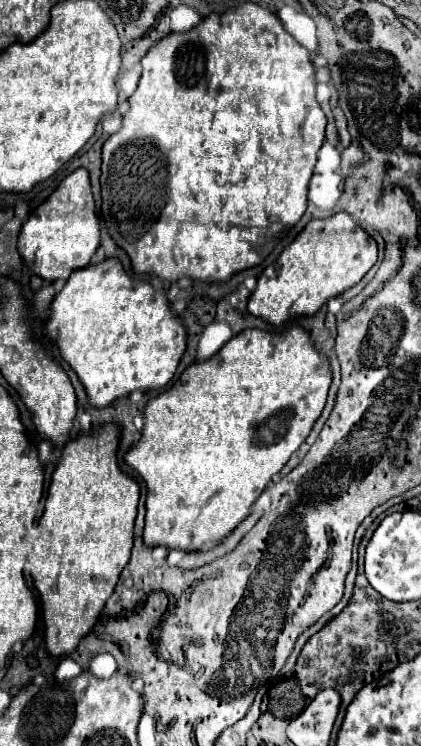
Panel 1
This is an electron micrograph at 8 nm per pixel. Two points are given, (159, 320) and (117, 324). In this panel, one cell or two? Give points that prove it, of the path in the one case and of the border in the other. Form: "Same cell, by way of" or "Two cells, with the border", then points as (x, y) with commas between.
Same cell, by way of (151, 324), (138, 313)

